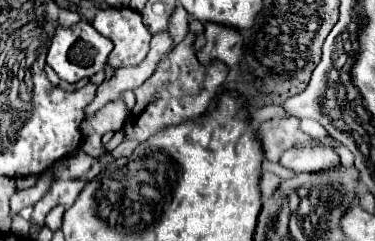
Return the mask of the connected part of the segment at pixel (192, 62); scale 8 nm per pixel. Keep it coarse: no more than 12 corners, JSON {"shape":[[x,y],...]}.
{"shape":[[189,33],[135,89],[123,127],[147,141],[205,113],[227,67]]}

